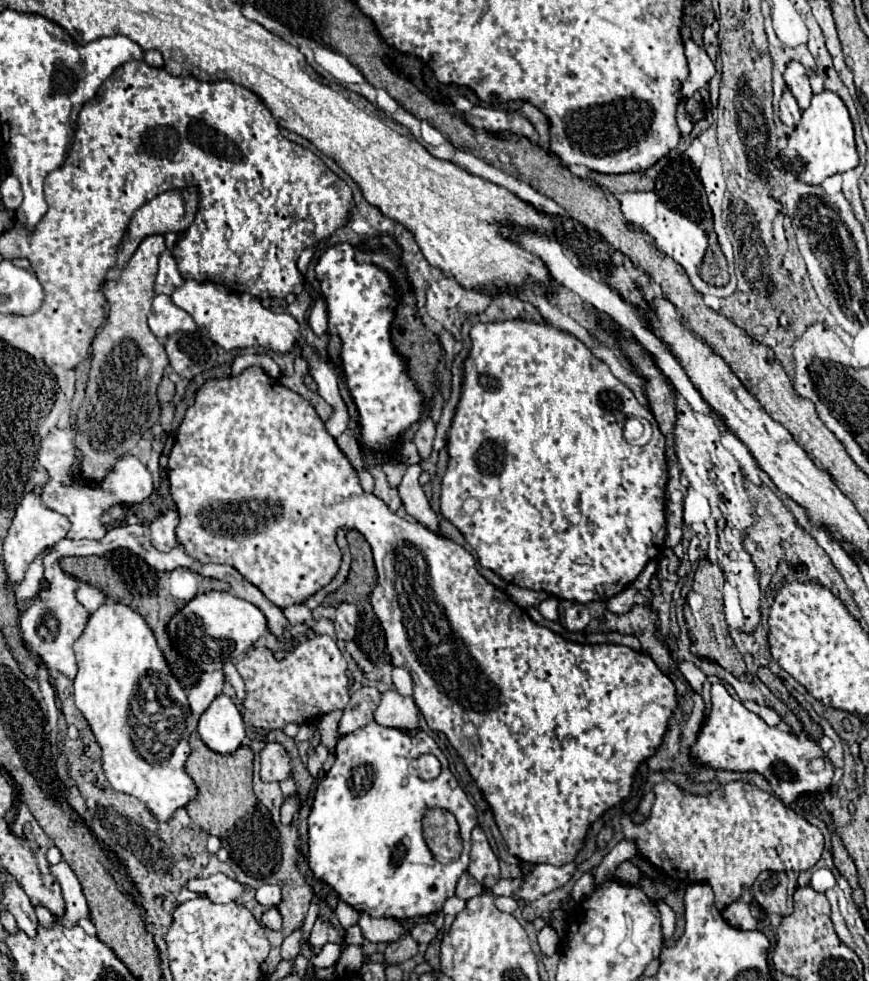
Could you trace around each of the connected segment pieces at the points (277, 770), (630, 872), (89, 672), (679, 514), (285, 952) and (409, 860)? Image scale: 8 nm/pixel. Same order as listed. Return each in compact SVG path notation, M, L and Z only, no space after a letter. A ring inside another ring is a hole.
M267 743L261 751L261 779L263 781L285 781L291 773L289 757L279 743Z
M625 861L617 869L617 879L627 883L627 885L637 885L639 879L641 879L641 871L631 861Z
M107 601L89 617L83 637L75 641L75 655L79 665L73 681L75 705L87 719L89 729L103 751L103 771L109 785L115 791L139 799L157 821L169 821L179 807L185 807L199 793L195 781L185 771L185 761L191 753L187 743L189 733L185 729L195 729L197 719L191 717L185 689L171 673L167 673L169 669L157 647L153 631L131 607Z
M667 501L667 537L665 537L667 547L675 547L681 541L681 529L683 529L683 503Z
M295 931L291 933L283 945L281 945L281 957L285 961L295 961L295 957L299 955L299 941L301 941L301 931Z
M371 723L367 725L367 729L359 729L359 733L351 733L337 743L335 763L317 785L315 801L307 821L309 867L315 875L319 875L325 883L331 885L331 889L339 895L341 901L345 901L359 913L365 911L371 917L411 919L439 913L447 897L455 895L455 885L469 865L469 837L473 827L477 825L477 813L463 789L459 787L457 779L449 771L445 755L429 735L419 731L415 737L411 737L399 729L389 729L379 723ZM423 753L431 753L441 761L441 775L433 781L423 781L415 773L415 761ZM427 807L441 807L457 817L463 839L463 853L457 861L443 865L433 859L429 847L425 845L421 835L421 817Z

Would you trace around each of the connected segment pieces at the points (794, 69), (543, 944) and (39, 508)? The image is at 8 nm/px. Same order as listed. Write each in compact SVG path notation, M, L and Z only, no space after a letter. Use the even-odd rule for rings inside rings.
M791 61L791 65L787 65L783 79L785 79L787 87L791 89L793 97L797 99L801 111L805 111L811 105L811 97L813 97L813 91L809 87L809 71L803 65Z
M545 927L539 931L539 947L543 955L553 955L557 951L557 933L553 931L553 927Z
M27 493L15 511L15 519L13 519L9 533L5 537L5 543L3 543L3 559L5 559L5 571L7 571L9 581L13 585L21 583L25 577L25 571L33 563L33 559L37 559L45 549L59 543L67 535L69 527L71 527L71 523L67 521L67 517L43 507L43 503L39 501L39 495Z

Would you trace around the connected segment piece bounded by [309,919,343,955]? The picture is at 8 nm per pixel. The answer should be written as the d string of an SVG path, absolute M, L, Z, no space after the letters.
M317 919L313 931L311 931L311 949L313 949L313 955L319 955L321 953L321 947L327 943L327 941L333 941L333 943L343 943L343 937L329 925L329 923L323 923L321 919Z

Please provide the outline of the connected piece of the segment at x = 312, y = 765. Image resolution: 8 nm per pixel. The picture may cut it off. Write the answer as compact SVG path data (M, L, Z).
M321 743L309 753L309 763L307 763L307 769L309 769L309 773L313 775L313 777L317 777L317 773L319 773L319 769L321 769L321 765L323 765L323 761L327 759L327 747L323 747Z

